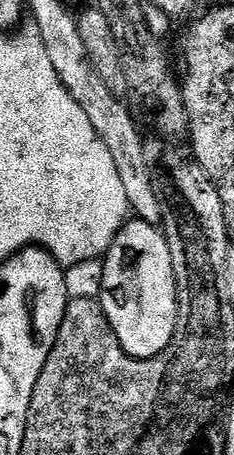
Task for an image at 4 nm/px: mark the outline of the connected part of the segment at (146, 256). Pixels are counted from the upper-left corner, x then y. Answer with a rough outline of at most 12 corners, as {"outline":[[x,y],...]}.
{"outline":[[127,220],[104,260],[102,310],[130,357],[160,355],[178,280],[157,225]]}

